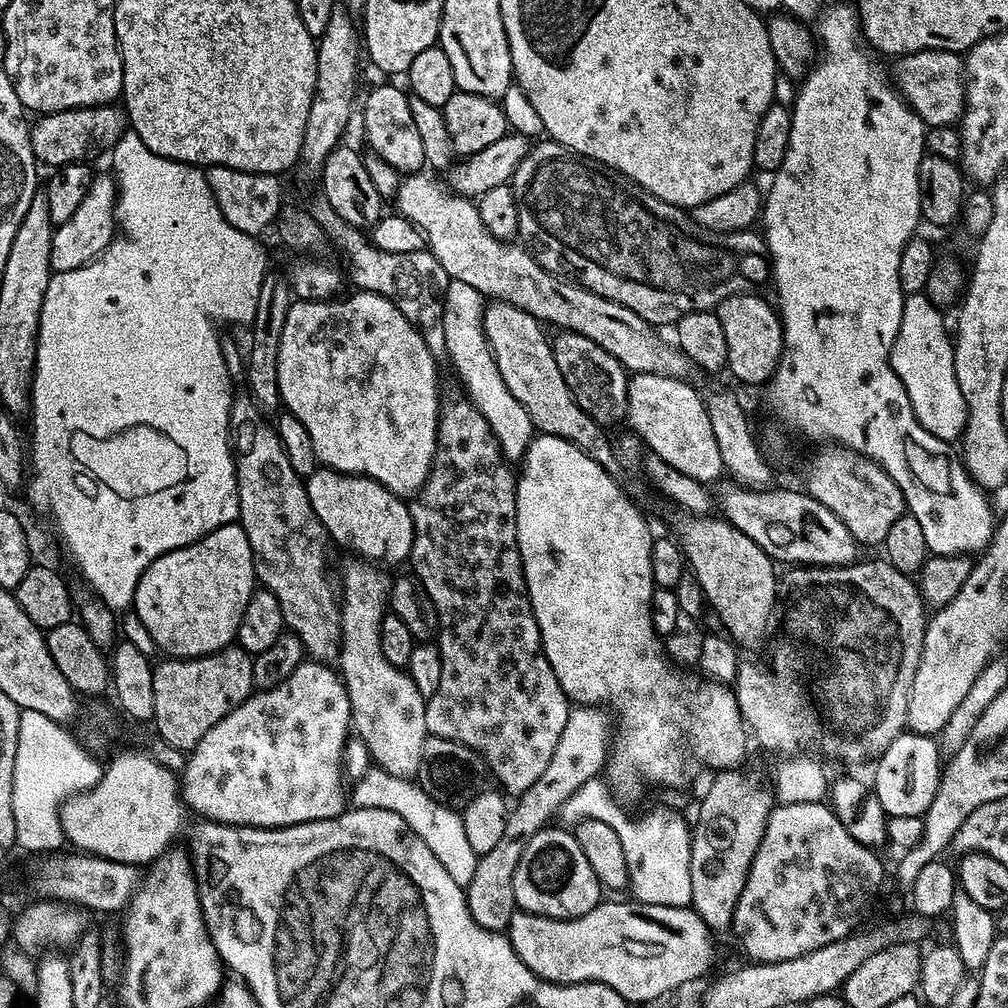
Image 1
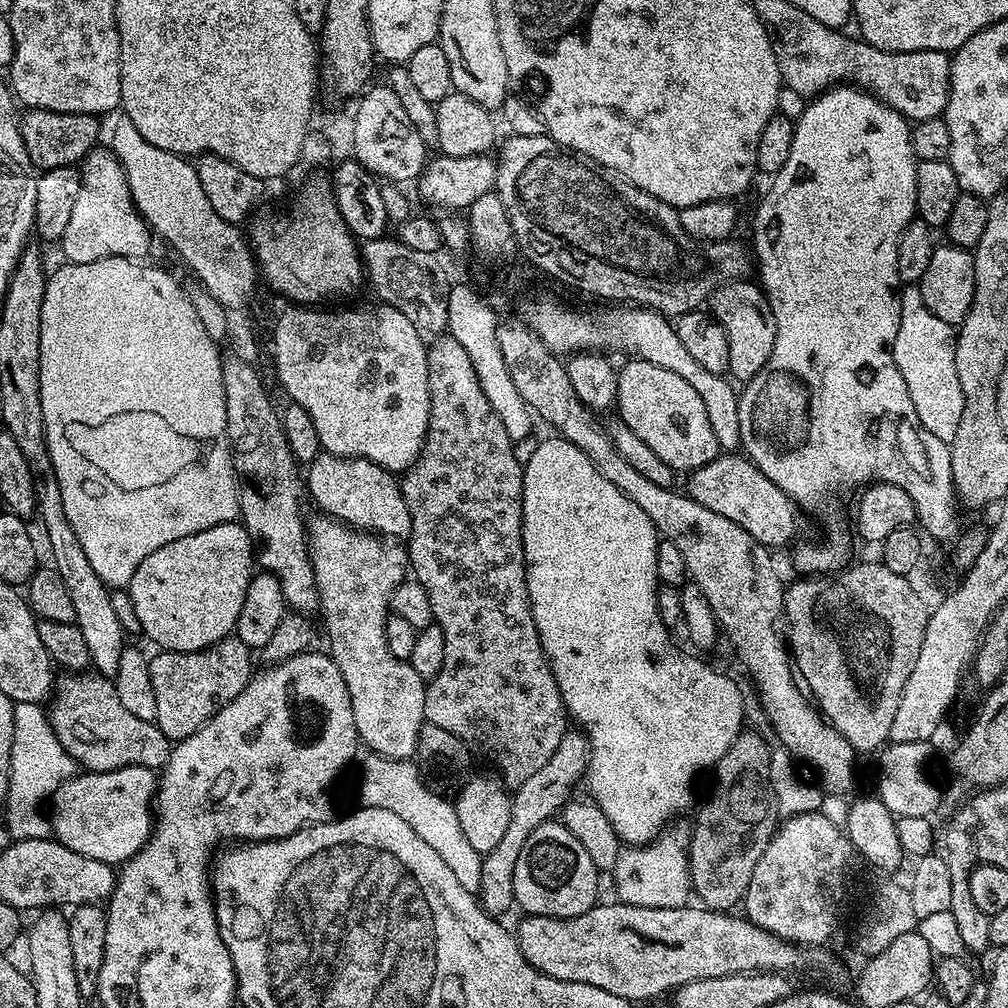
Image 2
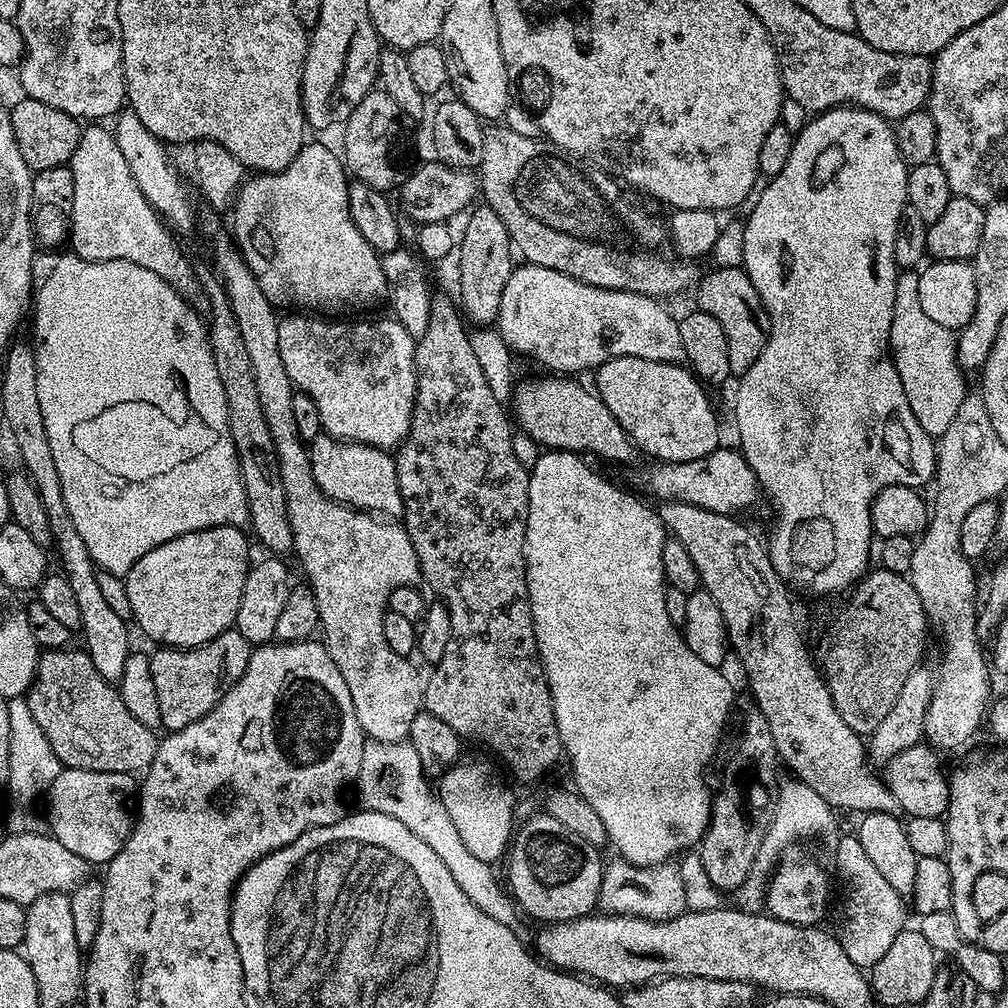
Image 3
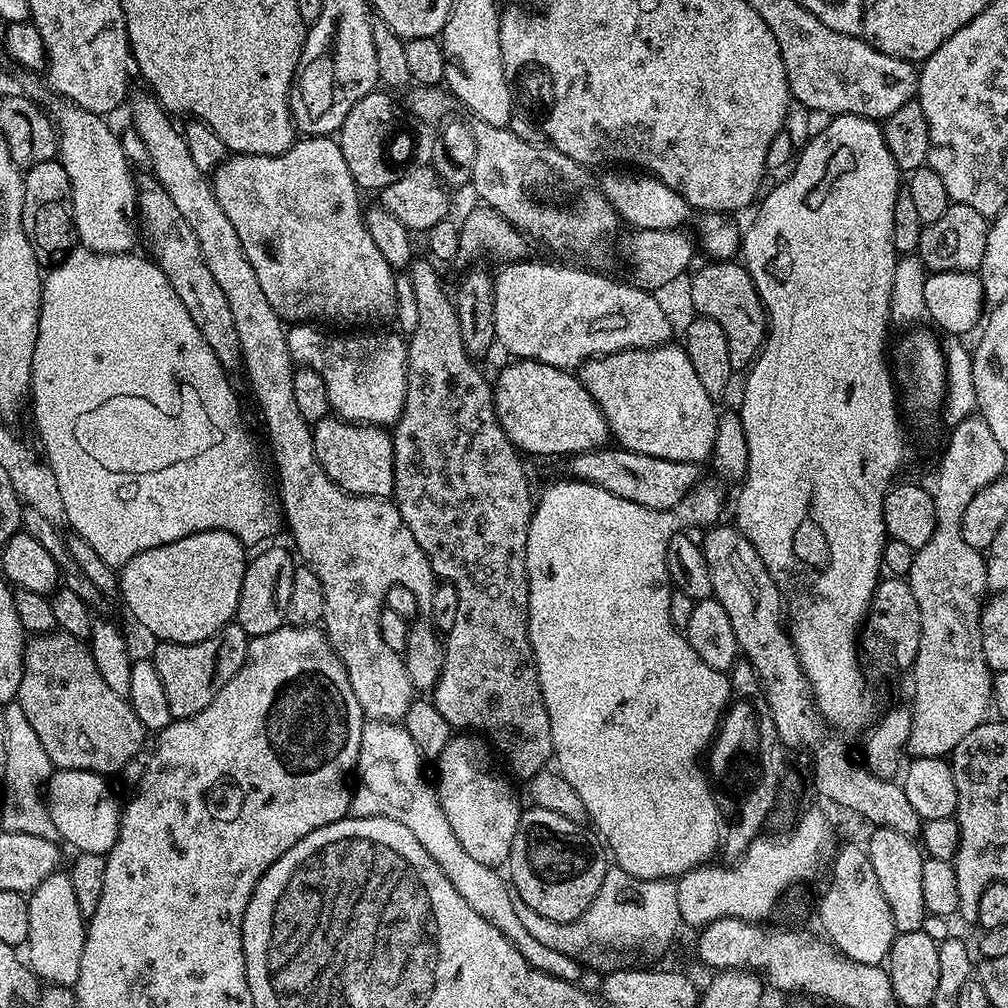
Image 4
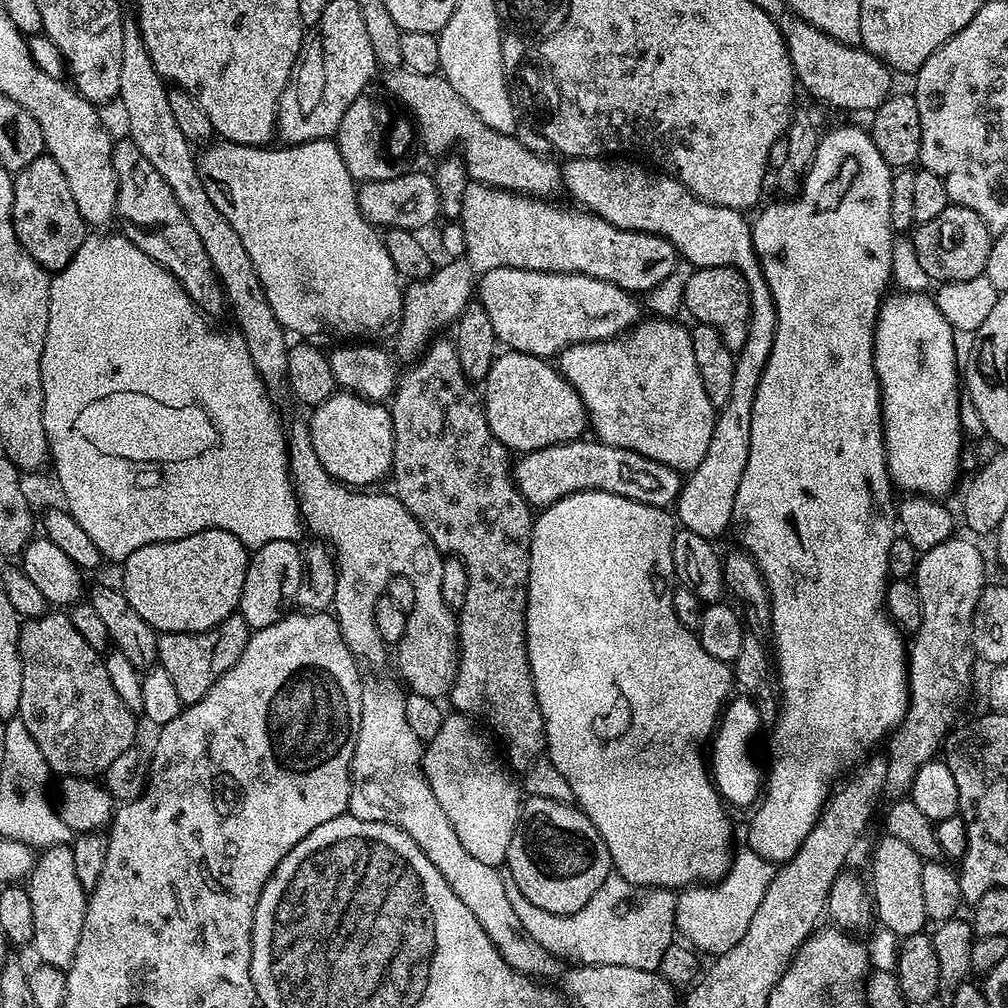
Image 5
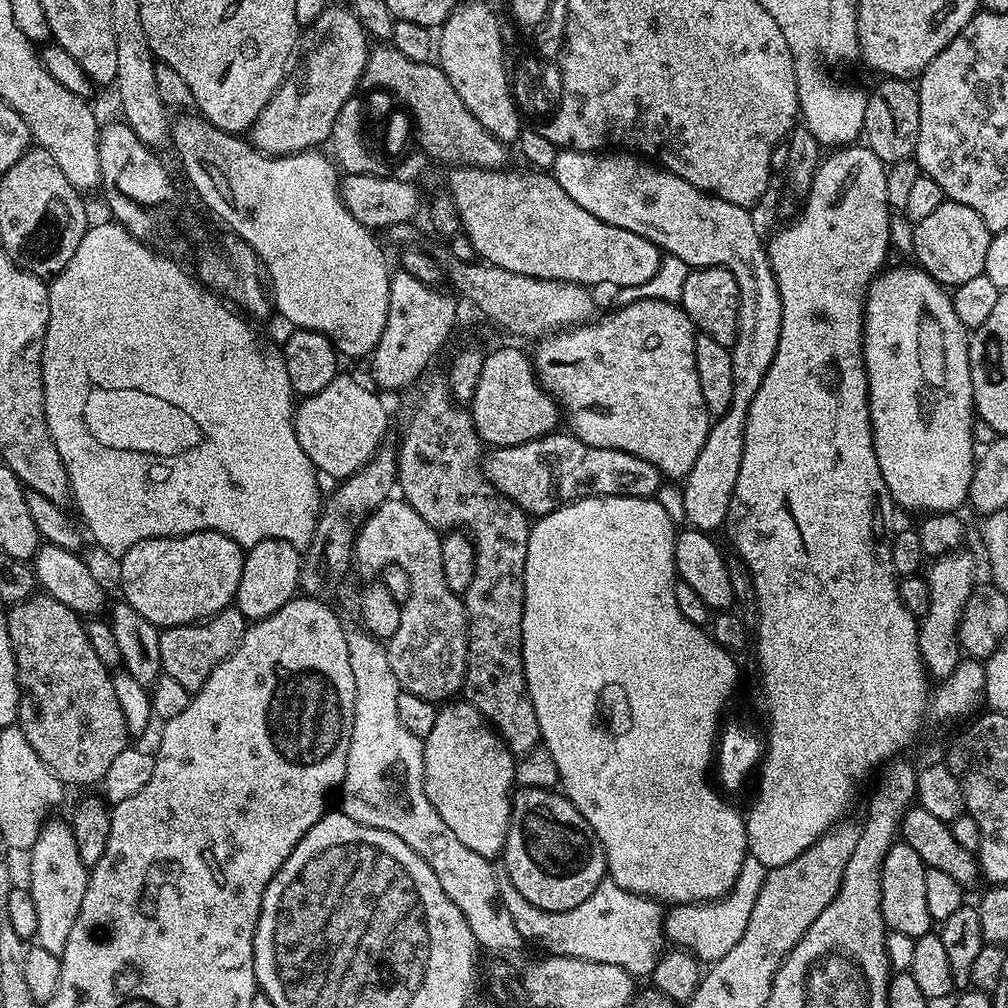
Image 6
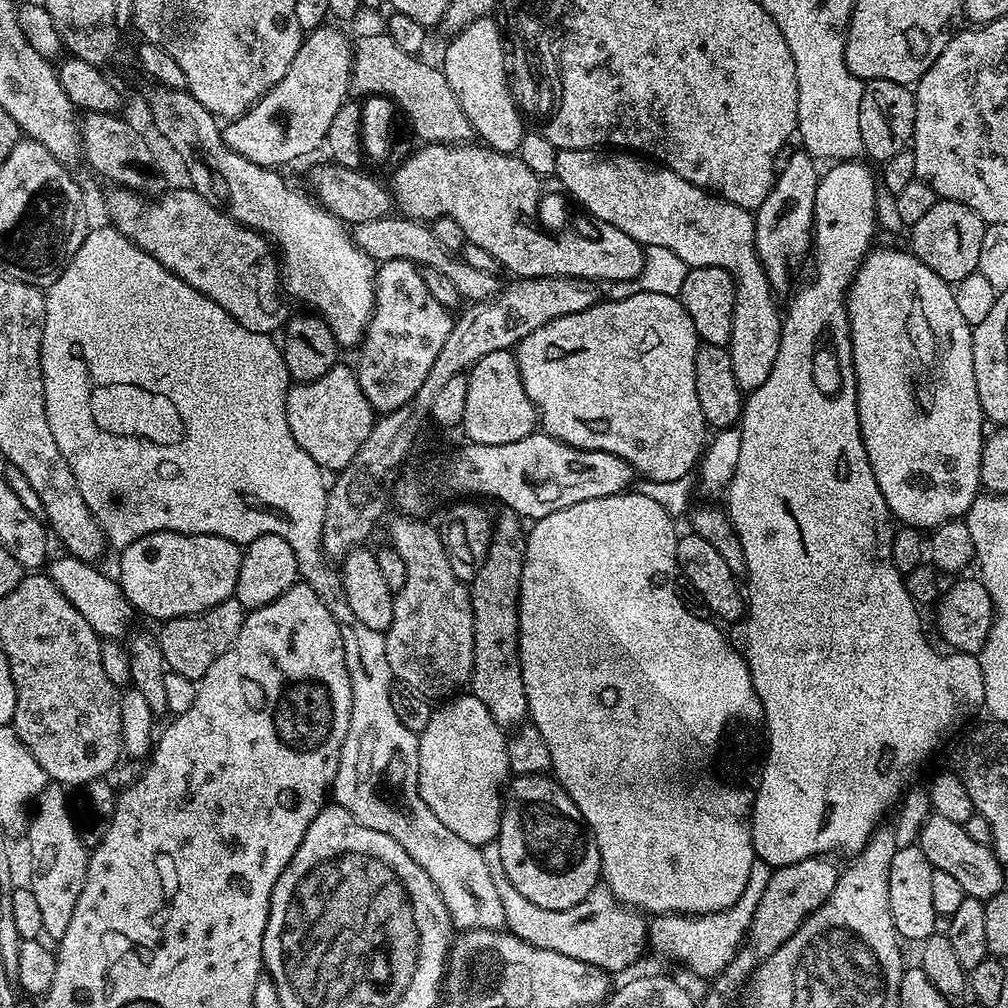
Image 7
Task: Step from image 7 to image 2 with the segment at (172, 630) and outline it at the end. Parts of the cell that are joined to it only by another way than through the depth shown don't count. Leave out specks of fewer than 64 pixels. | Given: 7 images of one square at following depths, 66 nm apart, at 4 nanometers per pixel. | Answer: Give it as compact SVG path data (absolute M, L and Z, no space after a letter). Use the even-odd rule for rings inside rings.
M235 634L214 642L208 648L193 652L165 652L157 651L149 659L150 683L154 685L154 698L158 705L155 724L166 734L170 741L190 738L222 706L226 706L248 683L252 681L253 649L246 646Z

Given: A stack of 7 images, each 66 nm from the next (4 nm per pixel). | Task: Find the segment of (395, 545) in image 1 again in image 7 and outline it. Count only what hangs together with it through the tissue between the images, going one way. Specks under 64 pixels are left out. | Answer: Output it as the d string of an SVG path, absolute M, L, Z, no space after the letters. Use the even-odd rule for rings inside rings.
M338 362L329 372L322 374L322 378L309 384L293 383L289 387L286 422L290 422L290 434L294 434L294 442L298 442L298 446L302 446L302 450L306 450L306 454L310 454L310 458L314 458L320 468L336 474L351 462L362 442L366 441L374 423L374 413L366 394L362 394L362 386L358 386L355 371L351 367L348 369L344 362Z

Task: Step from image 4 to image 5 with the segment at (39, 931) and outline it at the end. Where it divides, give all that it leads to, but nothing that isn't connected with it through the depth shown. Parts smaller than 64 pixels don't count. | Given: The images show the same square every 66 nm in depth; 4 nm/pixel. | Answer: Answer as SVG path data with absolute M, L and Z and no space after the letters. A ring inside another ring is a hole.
M62 844L43 849L27 877L26 887L34 910L34 934L30 948L36 951L36 960L41 965L49 964L63 970L71 968L74 950L78 950L78 938L82 938L82 922L86 918L89 898L82 882L78 882L71 847Z

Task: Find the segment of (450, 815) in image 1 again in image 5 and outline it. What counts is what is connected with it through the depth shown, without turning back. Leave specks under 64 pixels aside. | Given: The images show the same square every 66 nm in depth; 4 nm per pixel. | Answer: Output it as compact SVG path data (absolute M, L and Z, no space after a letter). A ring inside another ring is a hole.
M380 680L377 684L370 684L370 682L364 684L360 729L350 769L352 789L348 799L348 812L366 822L382 822L410 834L410 838L418 842L426 858L430 858L430 862L438 866L438 874L446 878L450 890L454 890L454 894L458 894L458 898L462 898L463 904L470 909L470 914L478 918L482 930L486 930L490 942L494 942L494 946L511 968L518 970L523 976L533 978L556 975L559 977L562 972L562 961L554 954L542 950L542 946L538 946L538 942L534 942L528 937L526 930L522 930L522 922L518 922L514 909L510 907L510 901L506 899L506 886L501 869L486 866L486 862L478 862L478 858L472 857L462 846L458 834L454 834L454 826L450 826L450 818L446 818L442 806L438 806L438 798L434 798L434 790L430 790L428 777L425 776L422 767L422 741L416 737L414 730L410 730L410 722L406 722L405 693L400 692L401 685L396 684L388 680Z

